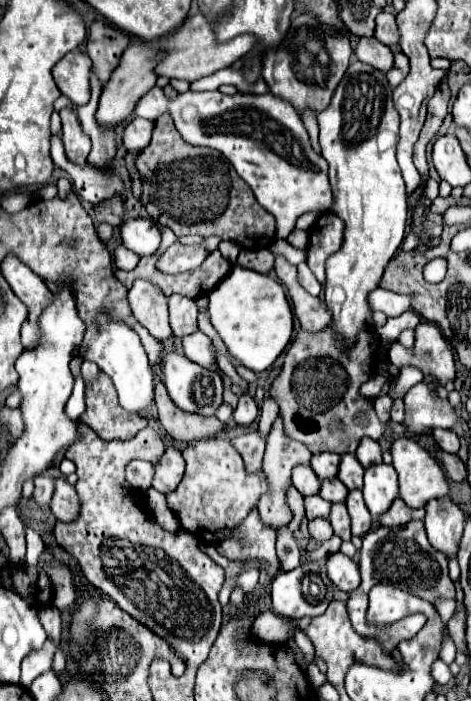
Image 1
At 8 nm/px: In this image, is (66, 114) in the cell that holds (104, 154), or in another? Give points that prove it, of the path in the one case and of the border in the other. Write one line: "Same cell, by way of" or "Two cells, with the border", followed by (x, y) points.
Two cells, with the border (75, 110), (76, 115), (78, 116), (78, 121), (82, 126), (82, 131), (90, 138), (91, 141), (91, 151), (87, 158), (87, 164)

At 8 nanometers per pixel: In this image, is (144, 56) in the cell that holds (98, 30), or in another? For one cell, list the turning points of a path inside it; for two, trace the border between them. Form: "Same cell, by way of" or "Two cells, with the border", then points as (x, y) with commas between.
Two cells, with the border (104, 85), (110, 80), (114, 69), (117, 69), (122, 53), (125, 53), (125, 50), (131, 45), (132, 39)

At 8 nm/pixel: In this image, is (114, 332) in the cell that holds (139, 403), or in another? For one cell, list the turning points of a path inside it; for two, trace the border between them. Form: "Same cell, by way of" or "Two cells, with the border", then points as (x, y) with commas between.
Same cell, by way of (121, 368)

